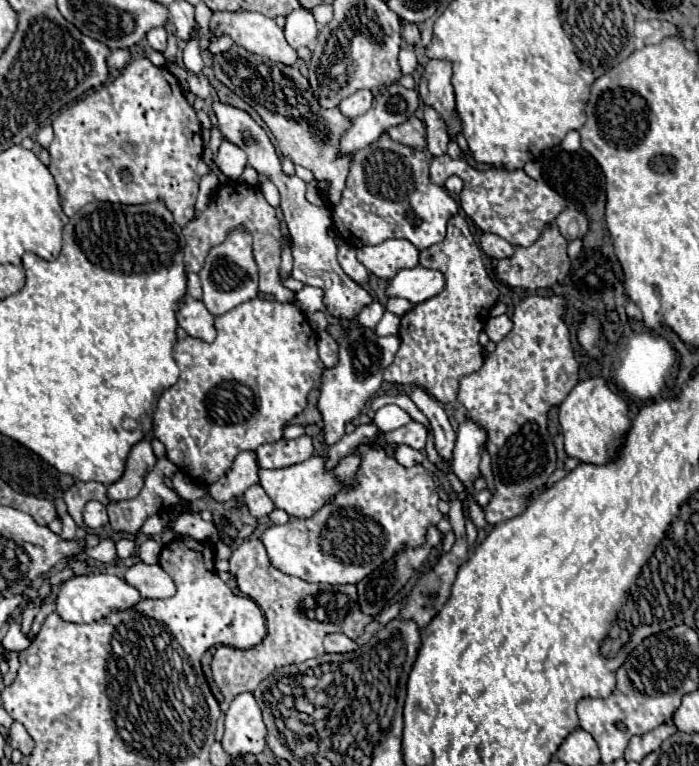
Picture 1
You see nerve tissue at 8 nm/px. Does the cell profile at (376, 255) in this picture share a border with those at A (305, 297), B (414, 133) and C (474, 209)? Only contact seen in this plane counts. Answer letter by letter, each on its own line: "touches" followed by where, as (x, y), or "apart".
A: apart
B: apart
C: apart

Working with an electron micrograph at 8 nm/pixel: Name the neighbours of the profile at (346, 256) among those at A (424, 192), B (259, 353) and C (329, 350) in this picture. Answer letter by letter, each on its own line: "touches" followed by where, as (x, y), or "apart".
A: touches (351, 244)
B: apart
C: apart

